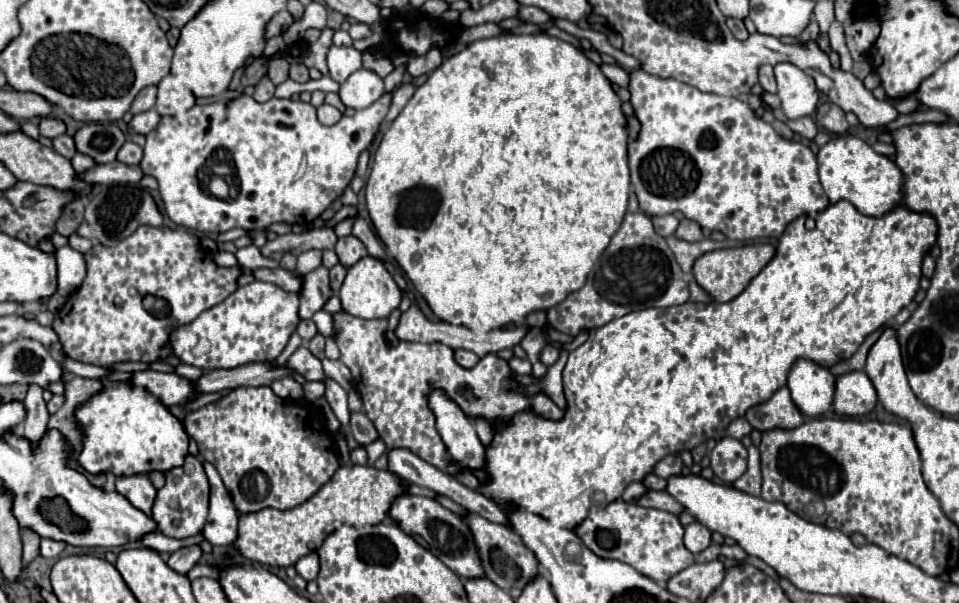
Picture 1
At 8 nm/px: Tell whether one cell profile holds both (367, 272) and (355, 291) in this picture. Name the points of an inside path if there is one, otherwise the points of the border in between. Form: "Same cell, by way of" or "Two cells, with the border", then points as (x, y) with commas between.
Same cell, by way of (360, 282)

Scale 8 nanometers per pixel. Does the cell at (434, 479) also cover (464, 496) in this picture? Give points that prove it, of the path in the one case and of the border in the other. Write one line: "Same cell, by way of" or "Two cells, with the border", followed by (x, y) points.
Same cell, by way of (450, 488)

